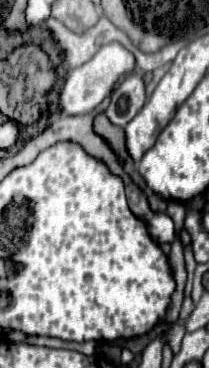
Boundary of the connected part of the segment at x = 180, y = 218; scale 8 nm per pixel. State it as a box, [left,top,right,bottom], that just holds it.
[168,202,186,228]

